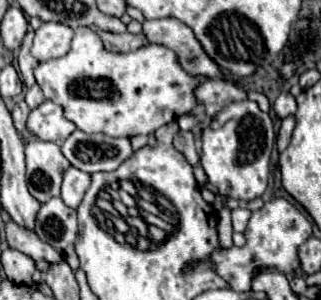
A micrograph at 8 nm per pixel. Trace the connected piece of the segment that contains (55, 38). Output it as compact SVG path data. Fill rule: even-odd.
M43 23L33 37L31 55L37 61L49 61L63 57L71 49L73 29L63 23Z

